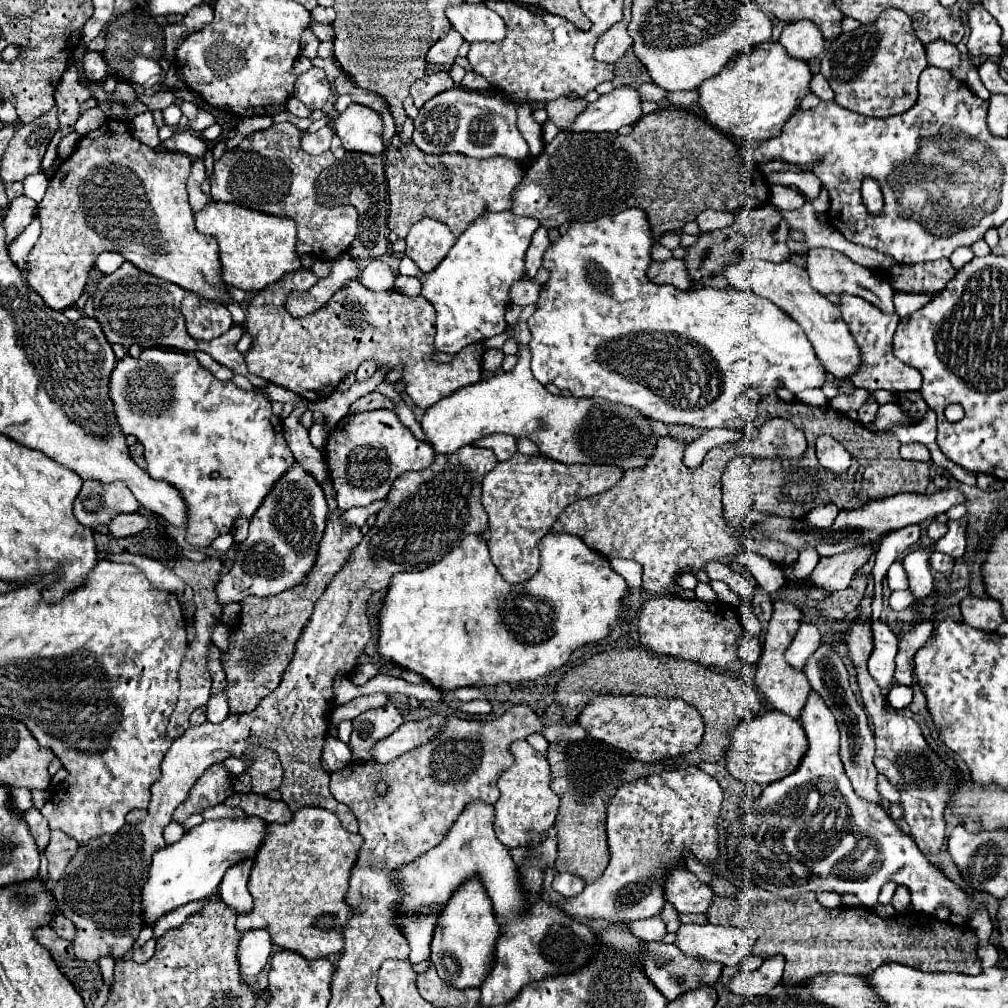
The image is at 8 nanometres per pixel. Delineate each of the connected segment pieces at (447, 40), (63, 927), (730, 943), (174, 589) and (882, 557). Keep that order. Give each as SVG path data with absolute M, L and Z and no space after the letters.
M449 31L445 37L441 37L427 53L427 63L433 63L433 65L453 65L455 63L455 57L457 57L457 51L461 47L465 39L457 33L457 31Z
M55 915L53 921L49 921L49 925L53 927L53 931L55 931L61 939L69 939L69 941L73 941L73 937L75 937L75 925L73 925L67 917L63 917L63 915Z
M681 925L677 929L677 949L681 949L687 957L695 959L705 959L705 961L715 961L721 965L737 965L751 953L751 945L757 941L757 935L753 929L737 929L737 927L721 927L721 925Z
M119 553L119 555L113 555L113 561L119 561L119 563L133 563L135 567L139 567L141 571L145 571L147 579L159 587L159 589L165 589L169 593L183 593L183 581L169 569L165 567L163 563L159 561L153 561L153 559L147 559L147 557L137 557L137 555L129 555L129 553Z
M907 525L895 531L889 531L875 553L875 567L873 567L873 579L875 585L879 587L887 569L891 567L893 561L897 561L897 557L901 557L903 553L911 551L919 541L919 525Z

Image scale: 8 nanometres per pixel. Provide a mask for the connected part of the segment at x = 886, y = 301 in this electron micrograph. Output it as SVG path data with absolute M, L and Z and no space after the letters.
M809 249L807 253L807 273L811 277L811 285L815 291L823 293L823 295L841 295L841 293L847 293L847 295L861 295L865 301L873 303L875 307L879 307L881 311L885 313L893 313L895 307L893 307L893 289L889 285L889 281L885 279L883 273L879 271L871 271L871 269L865 269L857 263L853 263L847 255L839 253L839 251L831 251L831 249Z

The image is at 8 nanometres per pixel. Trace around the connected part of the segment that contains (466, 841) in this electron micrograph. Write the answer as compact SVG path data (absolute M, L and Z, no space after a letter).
M471 801L463 809L461 817L455 821L455 825L451 827L451 831L447 833L447 837L443 839L441 845L437 845L429 853L417 857L417 861L397 867L391 873L391 879L397 883L397 889L399 889L399 899L397 899L397 907L395 907L397 927L401 931L405 931L405 939L409 941L411 963L421 963L421 961L429 959L429 947L431 947L429 943L431 943L431 935L435 929L435 921L437 921L439 911L451 897L451 893L467 877L471 877L471 875L481 877L481 881L487 887L489 897L493 899L495 915L497 915L499 927L501 927L501 939L497 943L497 965L485 979L485 985L481 985L481 1005L485 1005L485 1007L493 1007L493 1005L515 999L525 985L529 985L533 981L541 981L543 977L577 973L595 957L595 951L601 945L597 931L593 931L587 925L579 925L577 921L563 915L559 909L553 909L553 905L543 897L537 901L537 905L529 907L529 911L523 911L523 889L521 889L521 879L517 875L517 865L509 857L509 849L503 843L499 843L499 839L495 837L493 819L495 819L493 805L483 805L483 801Z

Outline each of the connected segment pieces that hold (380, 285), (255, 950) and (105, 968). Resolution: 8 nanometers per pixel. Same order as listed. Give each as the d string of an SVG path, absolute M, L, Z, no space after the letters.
M373 259L367 265L367 269L363 271L363 275L361 275L361 283L365 287L369 287L371 291L387 291L387 289L393 289L393 281L395 281L395 273L381 259Z
M265 929L245 931L239 941L239 969L243 977L257 975L265 965L273 951L271 937Z
M101 957L97 965L99 965L99 969L101 969L103 981L105 981L107 985L111 985L111 981L113 981L113 965L115 965L115 959L113 959L113 957Z

